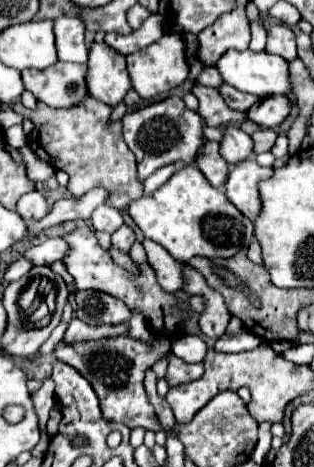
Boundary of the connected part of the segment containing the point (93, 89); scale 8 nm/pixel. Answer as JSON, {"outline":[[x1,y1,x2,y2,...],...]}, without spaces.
{"outline":[[92,42,88,56,88,96,116,106,118,102,122,102,124,94,130,88,124,56,120,56,106,44,98,46,98,42]]}

